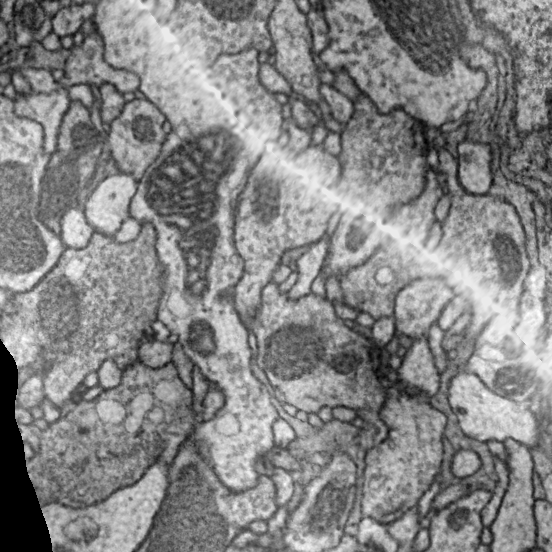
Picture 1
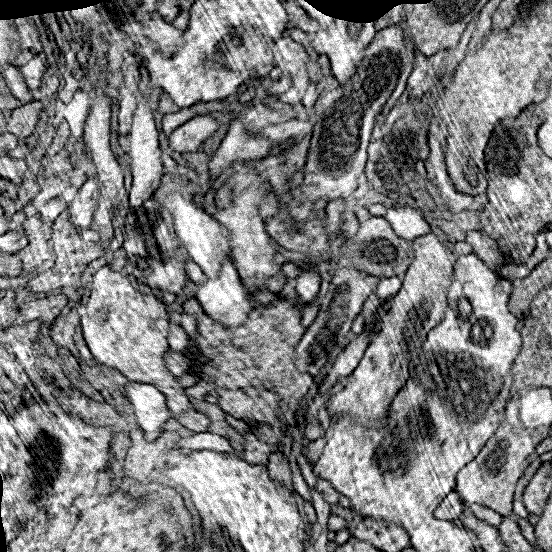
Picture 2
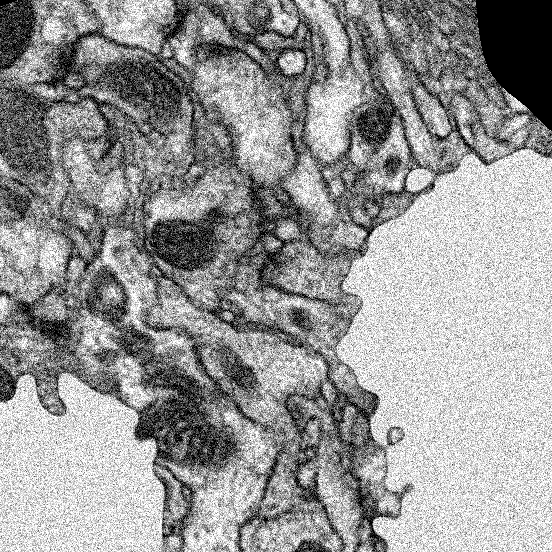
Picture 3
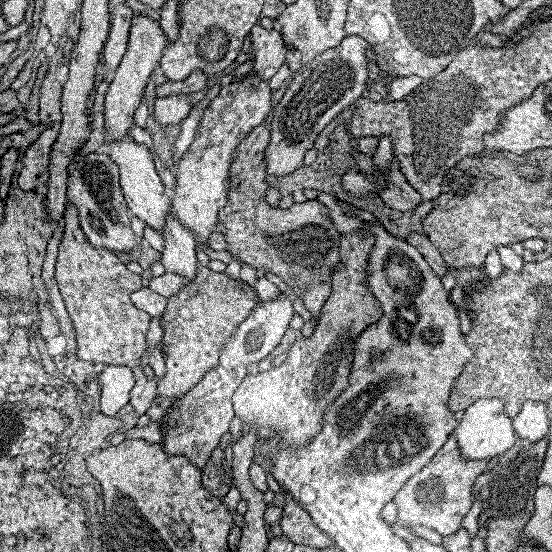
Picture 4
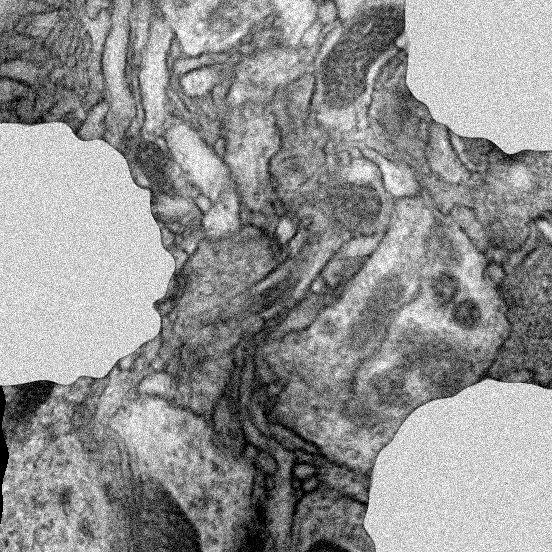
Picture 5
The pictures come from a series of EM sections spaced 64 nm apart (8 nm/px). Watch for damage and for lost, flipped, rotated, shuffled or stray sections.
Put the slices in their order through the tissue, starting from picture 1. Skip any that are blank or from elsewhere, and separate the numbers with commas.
1, 3, 4, 5, 2

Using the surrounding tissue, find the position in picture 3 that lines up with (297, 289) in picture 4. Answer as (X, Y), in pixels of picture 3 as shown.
(216, 281)

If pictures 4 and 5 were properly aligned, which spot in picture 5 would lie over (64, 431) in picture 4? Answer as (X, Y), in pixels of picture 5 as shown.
(87, 387)

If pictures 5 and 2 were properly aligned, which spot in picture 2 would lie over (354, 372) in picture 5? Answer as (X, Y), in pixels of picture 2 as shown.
(390, 404)

